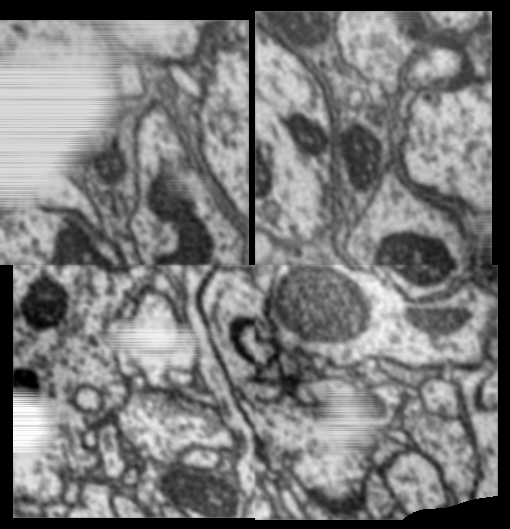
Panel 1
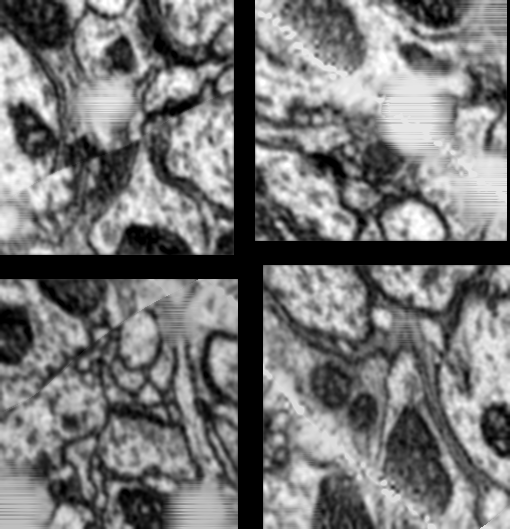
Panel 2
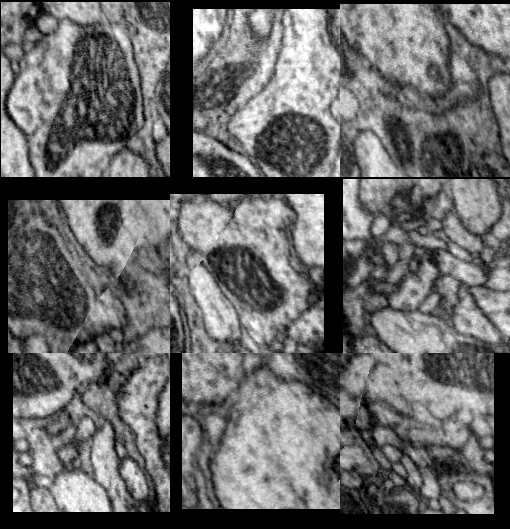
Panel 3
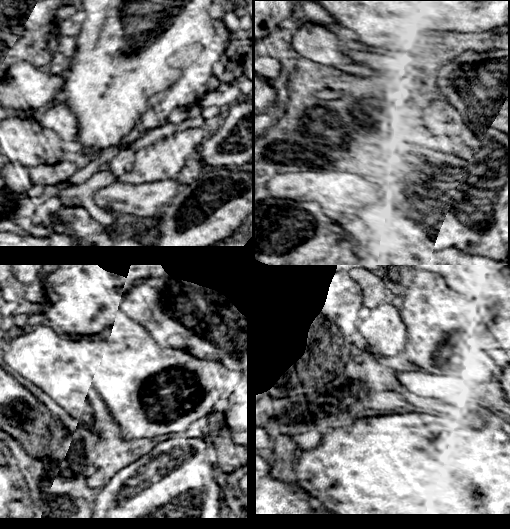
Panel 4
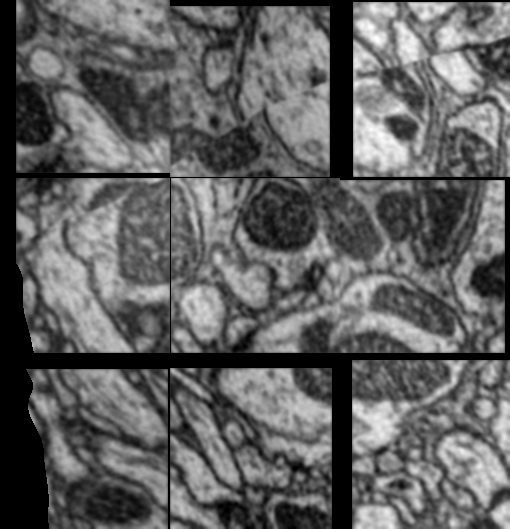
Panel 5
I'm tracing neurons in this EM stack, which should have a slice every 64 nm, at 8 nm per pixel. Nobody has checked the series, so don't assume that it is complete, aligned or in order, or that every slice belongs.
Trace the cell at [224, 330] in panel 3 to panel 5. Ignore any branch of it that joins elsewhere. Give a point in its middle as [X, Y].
[448, 60]

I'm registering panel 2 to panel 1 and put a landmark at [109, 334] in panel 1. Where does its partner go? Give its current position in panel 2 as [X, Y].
[97, 355]

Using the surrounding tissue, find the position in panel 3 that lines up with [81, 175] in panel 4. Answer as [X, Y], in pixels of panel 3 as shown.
[468, 253]

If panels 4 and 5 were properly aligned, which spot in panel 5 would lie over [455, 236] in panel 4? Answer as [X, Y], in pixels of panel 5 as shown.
[102, 266]

